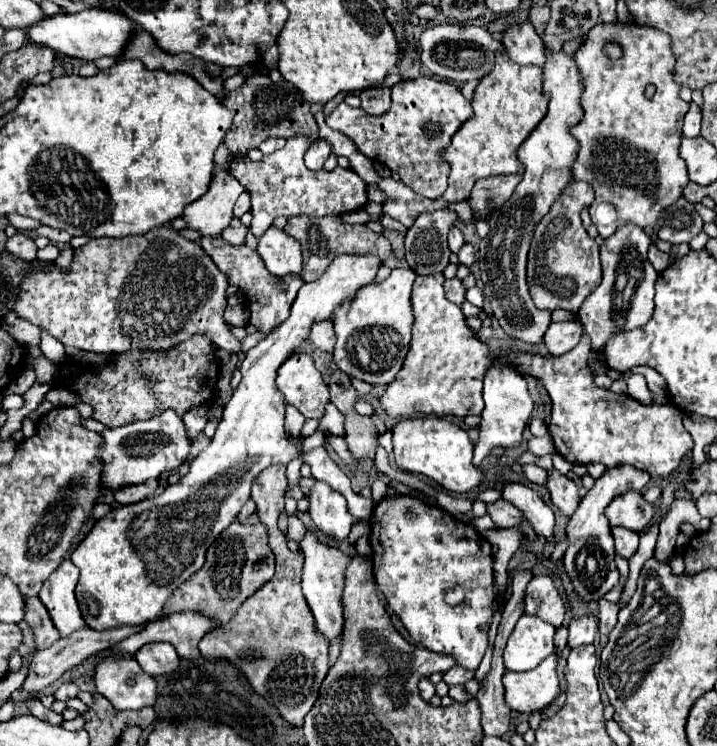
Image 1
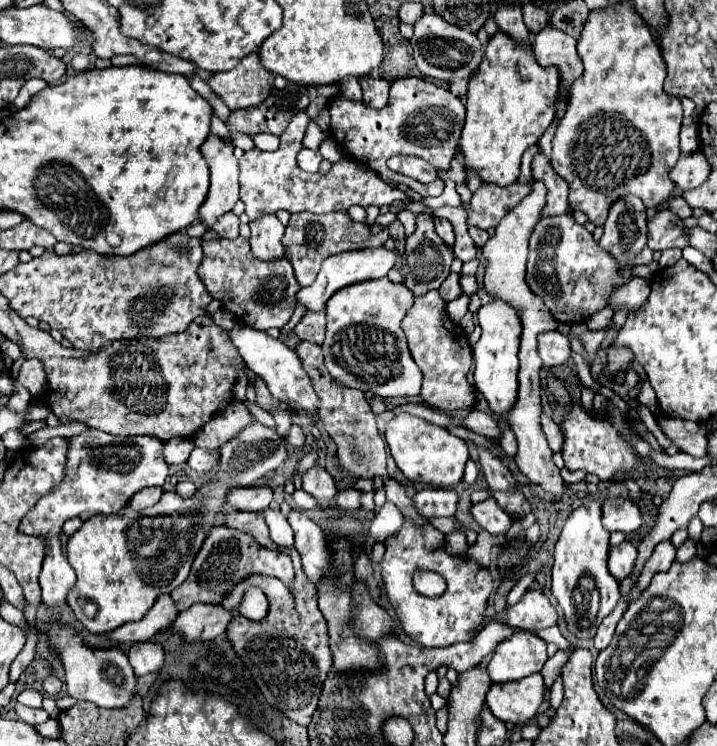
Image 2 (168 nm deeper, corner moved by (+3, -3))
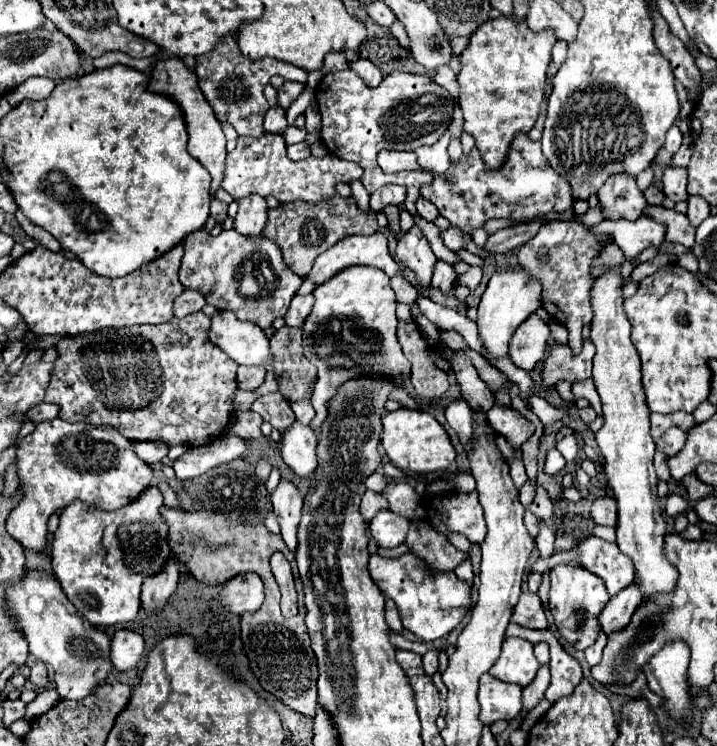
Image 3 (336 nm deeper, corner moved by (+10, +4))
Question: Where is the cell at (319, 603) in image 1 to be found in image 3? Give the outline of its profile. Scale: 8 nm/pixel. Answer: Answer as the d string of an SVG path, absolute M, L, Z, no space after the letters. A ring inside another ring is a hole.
M282 480L276 492L272 494L272 506L282 528L282 538L288 550L292 552L298 546L298 524L302 518L302 504L304 504L304 498L296 490L296 486L288 480Z

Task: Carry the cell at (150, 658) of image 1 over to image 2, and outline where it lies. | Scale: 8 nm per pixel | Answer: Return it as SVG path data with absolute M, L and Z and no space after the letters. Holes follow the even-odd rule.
M133 643L127 657L135 675L155 673L163 667L163 647L159 643Z

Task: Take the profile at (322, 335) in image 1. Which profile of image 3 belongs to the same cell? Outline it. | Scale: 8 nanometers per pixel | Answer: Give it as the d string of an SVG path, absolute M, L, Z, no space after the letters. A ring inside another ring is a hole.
M308 294L308 296L294 296L290 308L288 308L288 314L284 316L286 324L288 326L294 326L294 328L302 328L304 326L304 318L312 312L312 306L314 306L314 296Z

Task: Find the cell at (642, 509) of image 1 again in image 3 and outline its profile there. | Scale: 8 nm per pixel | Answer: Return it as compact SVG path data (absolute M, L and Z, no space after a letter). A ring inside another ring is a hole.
M612 496L596 498L592 504L592 520L602 526L616 526L616 500Z

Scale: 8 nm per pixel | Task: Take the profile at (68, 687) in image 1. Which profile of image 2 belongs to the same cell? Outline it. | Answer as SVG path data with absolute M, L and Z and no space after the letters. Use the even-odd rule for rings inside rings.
M55 675L45 677L45 679L43 679L43 683L41 683L41 691L43 691L45 695L51 695L51 697L59 695L61 687L63 687L63 683L61 683L61 681L59 681Z

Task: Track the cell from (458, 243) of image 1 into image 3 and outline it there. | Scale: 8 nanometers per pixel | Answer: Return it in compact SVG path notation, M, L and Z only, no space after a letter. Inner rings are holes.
M422 196L416 200L416 210L418 210L418 214L420 214L424 220L428 220L428 222L434 222L434 220L440 216L440 212L436 210L436 206L432 206L432 202L424 200Z

